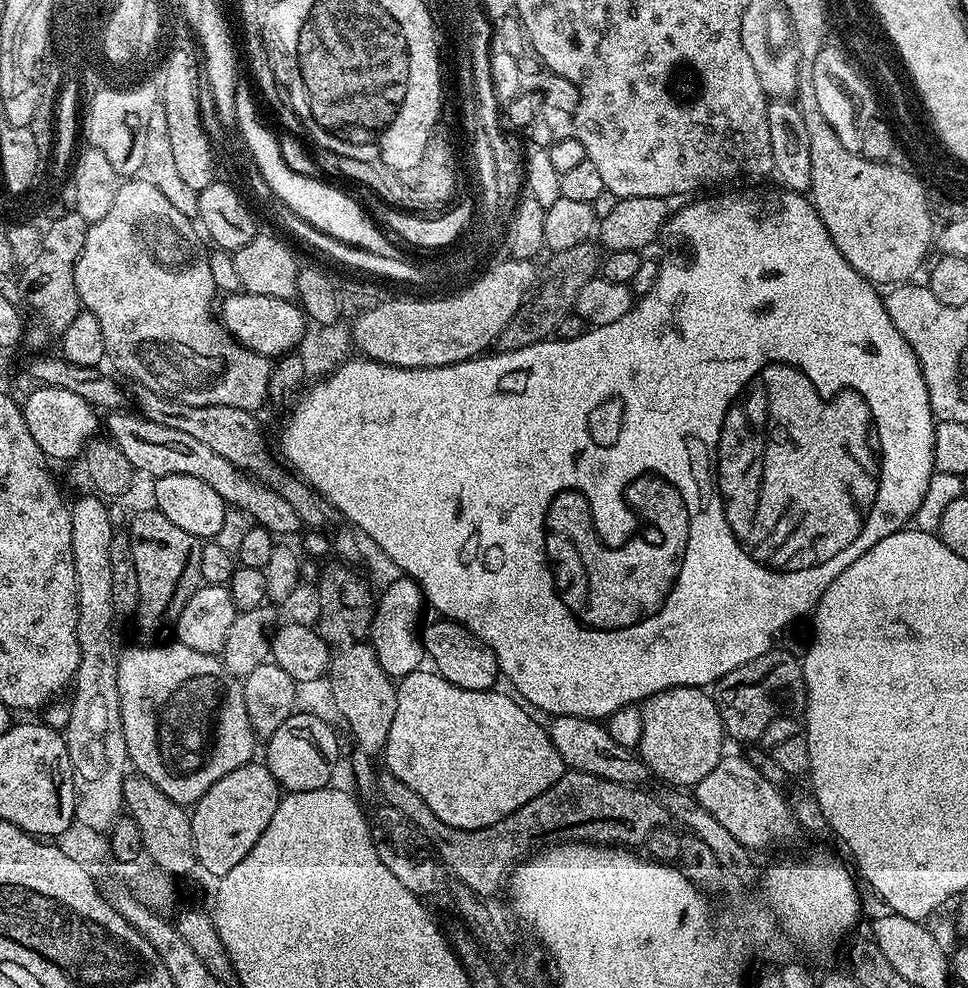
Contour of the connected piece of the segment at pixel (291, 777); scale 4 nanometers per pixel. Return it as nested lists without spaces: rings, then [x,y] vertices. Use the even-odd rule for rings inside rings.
[[[297,710],[292,713],[272,736],[267,737],[268,757],[266,763],[270,774],[281,789],[288,792],[305,792],[327,788],[333,783],[332,767],[340,756],[340,744],[336,732],[320,716]]]

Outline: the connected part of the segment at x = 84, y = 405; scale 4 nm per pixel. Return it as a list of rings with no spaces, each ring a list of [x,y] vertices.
[[[49,384],[36,386],[36,389],[29,394],[25,400],[22,400],[24,417],[26,418],[26,427],[30,429],[30,435],[33,436],[34,442],[38,442],[38,450],[42,450],[42,454],[48,457],[49,461],[56,460],[72,460],[83,453],[88,441],[97,435],[96,427],[101,427],[102,420],[98,415],[97,409],[86,402],[86,398],[78,398],[78,394],[70,394],[70,390],[62,390],[55,388]]]

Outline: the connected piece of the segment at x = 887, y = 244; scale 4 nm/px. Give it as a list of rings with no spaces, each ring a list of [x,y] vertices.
[[[796,88],[794,103],[800,109],[802,122],[806,126],[806,135],[810,141],[810,199],[816,207],[818,218],[823,222],[824,229],[830,234],[834,246],[850,262],[858,274],[862,274],[877,286],[895,286],[913,279],[912,276],[920,267],[925,267],[924,259],[928,256],[928,247],[934,244],[933,209],[924,212],[924,202],[930,196],[920,196],[921,184],[916,180],[908,180],[904,172],[892,172],[892,168],[880,168],[860,155],[859,151],[848,149],[845,142],[838,142],[836,136],[828,130],[827,124],[821,120],[816,108],[816,99],[812,97],[811,88]]]

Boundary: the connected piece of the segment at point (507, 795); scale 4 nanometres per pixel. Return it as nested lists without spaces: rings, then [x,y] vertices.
[[[435,670],[412,672],[396,684],[398,710],[390,725],[382,760],[388,763],[387,771],[406,782],[442,822],[455,828],[478,830],[514,814],[530,798],[550,790],[566,770],[558,750],[554,750],[554,742],[550,742],[547,727],[539,724],[519,699],[500,691],[466,690],[446,682]]]

